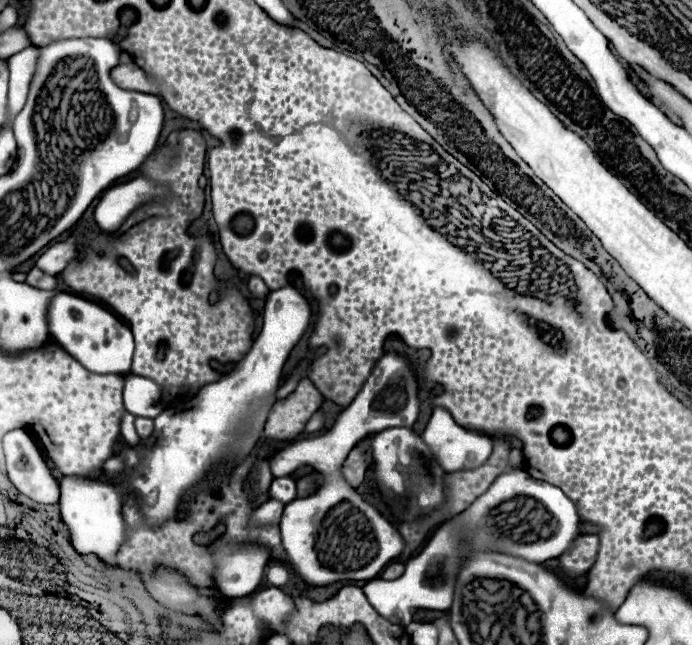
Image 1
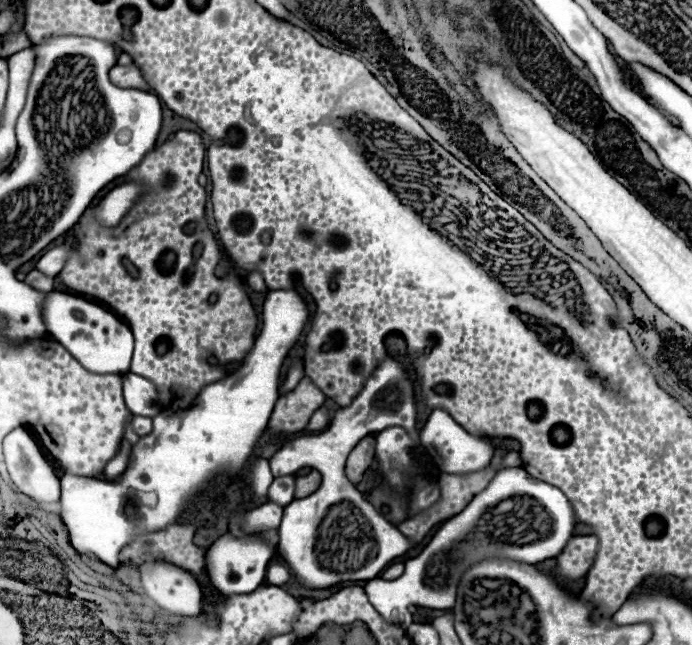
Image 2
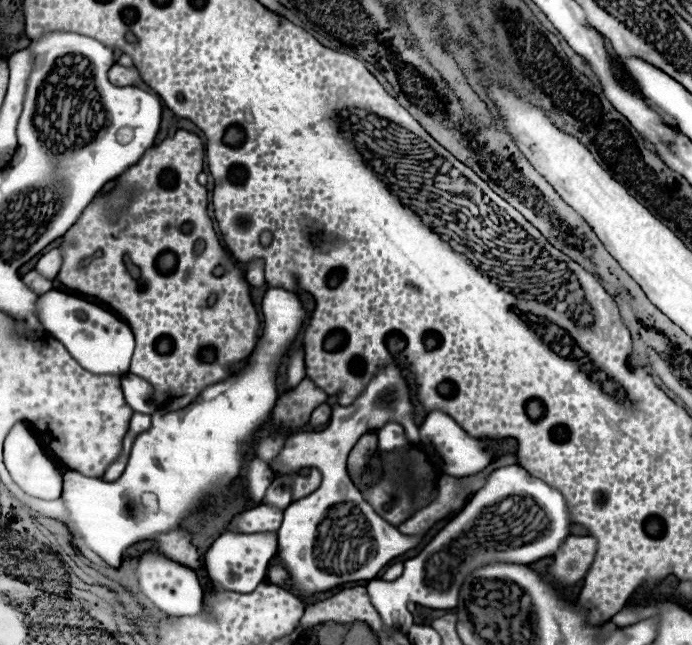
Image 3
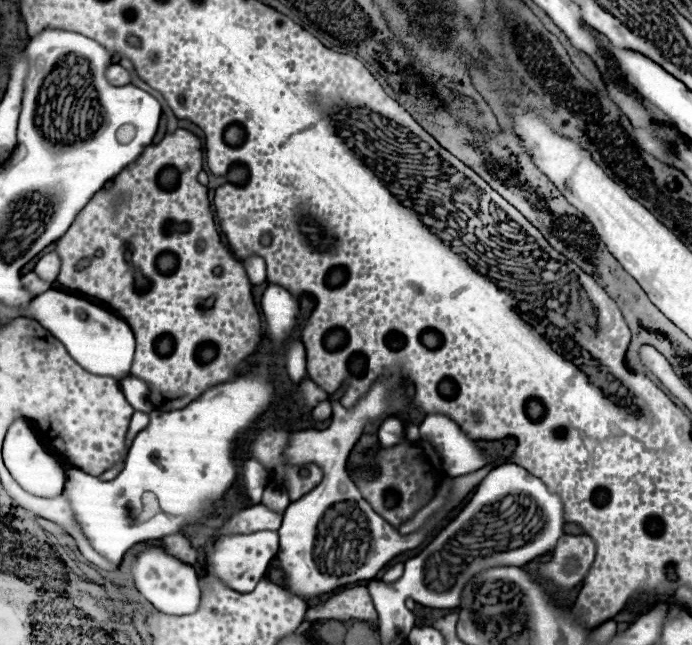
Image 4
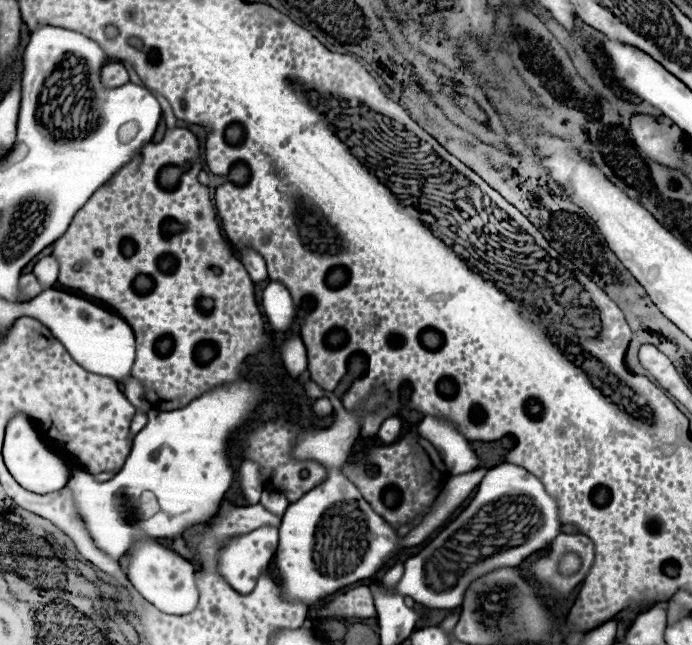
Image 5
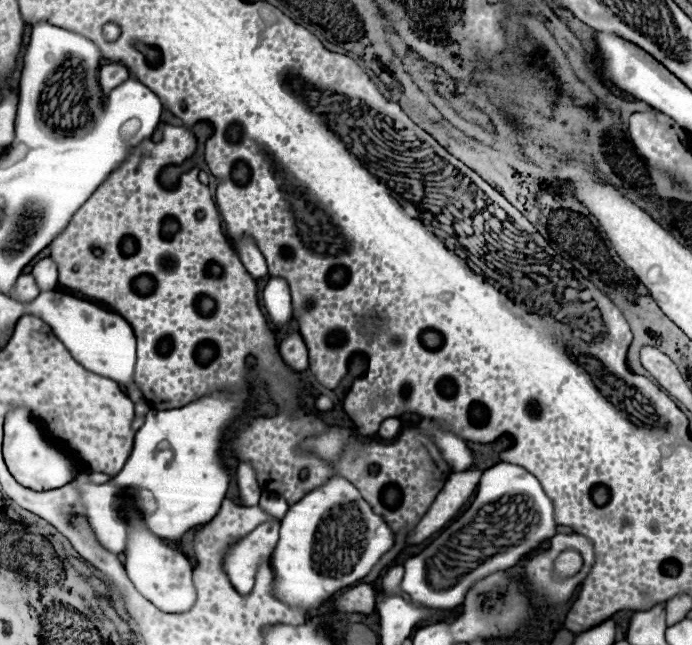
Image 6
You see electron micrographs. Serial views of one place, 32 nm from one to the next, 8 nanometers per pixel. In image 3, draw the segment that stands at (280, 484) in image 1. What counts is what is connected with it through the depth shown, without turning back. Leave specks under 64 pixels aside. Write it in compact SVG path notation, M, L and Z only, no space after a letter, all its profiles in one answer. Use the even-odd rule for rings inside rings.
M288 476L274 478L270 488L266 490L264 502L276 508L286 508L292 502L292 480Z

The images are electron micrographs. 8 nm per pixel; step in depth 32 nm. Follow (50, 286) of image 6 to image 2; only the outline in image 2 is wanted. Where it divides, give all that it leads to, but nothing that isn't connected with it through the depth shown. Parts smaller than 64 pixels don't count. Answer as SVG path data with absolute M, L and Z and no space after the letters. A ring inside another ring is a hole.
M72 242L54 246L52 250L48 250L48 252L38 260L36 268L38 268L42 274L54 278L54 276L64 268L64 264L66 264L66 260L68 260L68 256L70 256L70 250L72 250Z

